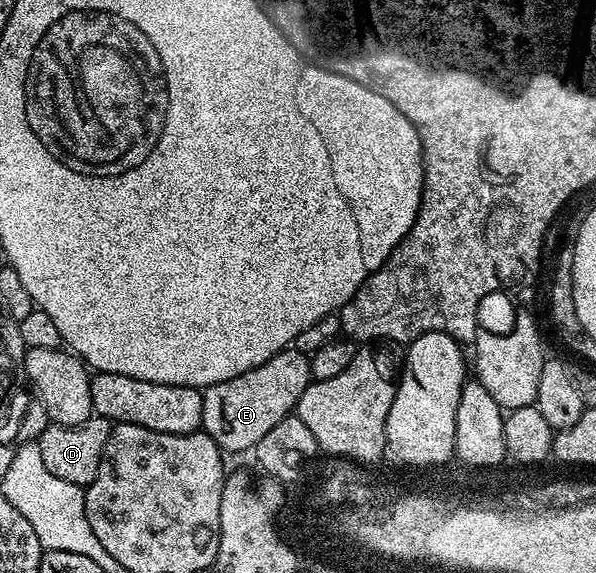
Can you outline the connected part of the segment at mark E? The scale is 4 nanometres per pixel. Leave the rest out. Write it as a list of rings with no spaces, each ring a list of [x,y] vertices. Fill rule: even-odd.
[[[295,346],[284,348],[274,358],[238,374],[238,378],[226,378],[226,382],[212,384],[203,389],[202,428],[225,453],[255,449],[258,442],[282,418],[293,415],[296,404],[302,398],[306,386],[313,381],[309,353],[299,352]]]

